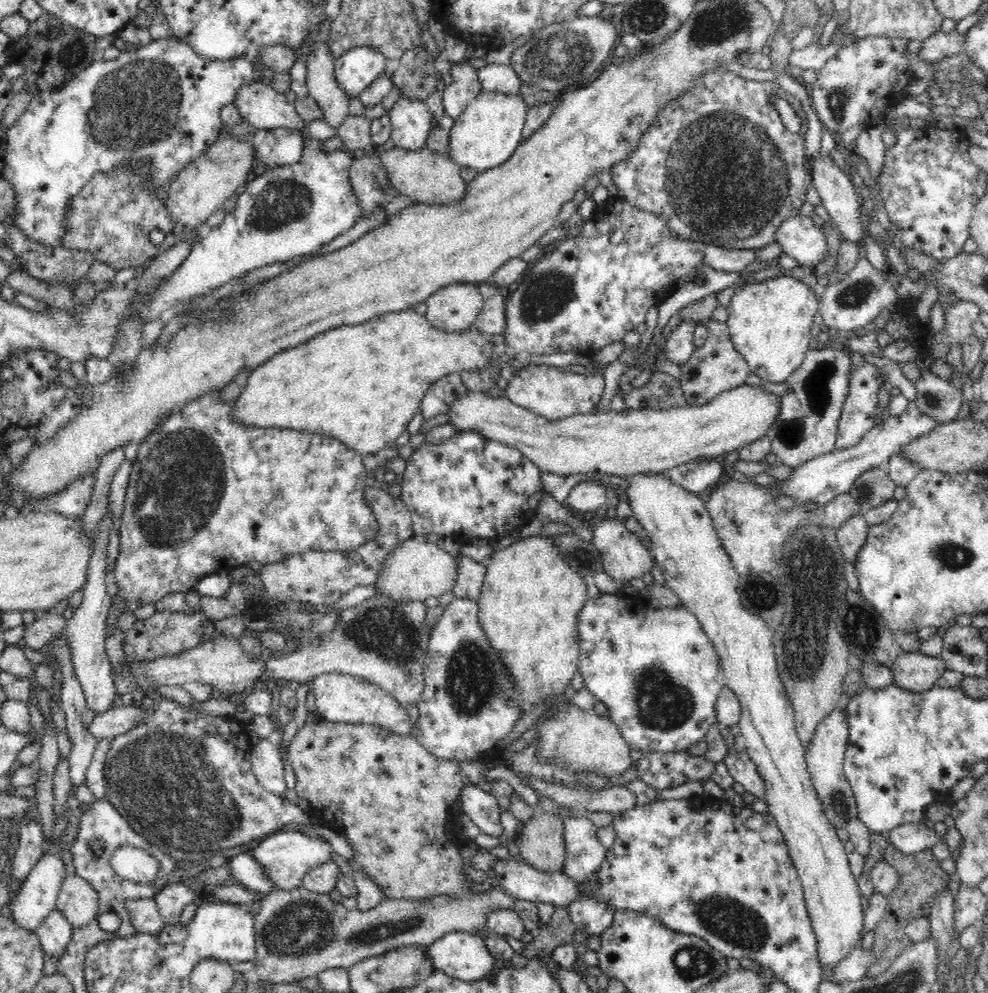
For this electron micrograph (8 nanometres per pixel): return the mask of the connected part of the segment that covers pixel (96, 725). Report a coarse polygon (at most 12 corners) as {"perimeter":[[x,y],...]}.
{"perimeter":[[126,705],[95,715],[90,733],[113,739],[148,718],[148,709]]}

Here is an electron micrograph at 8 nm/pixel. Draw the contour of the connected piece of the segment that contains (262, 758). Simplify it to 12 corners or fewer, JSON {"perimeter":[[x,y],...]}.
{"perimeter":[[275,739],[252,749],[259,784],[288,796],[283,759]]}

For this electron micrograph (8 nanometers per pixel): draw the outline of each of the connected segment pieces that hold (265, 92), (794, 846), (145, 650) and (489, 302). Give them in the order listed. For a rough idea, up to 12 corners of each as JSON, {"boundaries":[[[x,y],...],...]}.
{"boundaries":[[[267,81],[238,90],[234,104],[256,129],[304,130],[295,104]],[[627,479],[666,584],[715,646],[804,889],[820,966],[861,942],[848,853],[814,789],[770,627],[704,500]],[[196,590],[188,611],[156,610],[125,631],[132,664],[200,644],[208,620]],[[492,282],[477,283],[484,306],[475,326],[503,334],[506,300]]]}

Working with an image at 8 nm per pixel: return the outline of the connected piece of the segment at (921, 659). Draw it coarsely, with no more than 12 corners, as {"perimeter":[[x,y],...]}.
{"perimeter":[[900,654],[894,684],[930,690],[947,670],[941,656]]}

